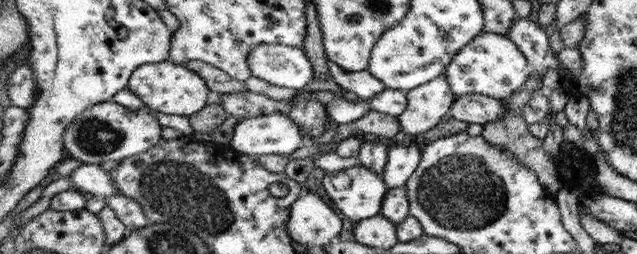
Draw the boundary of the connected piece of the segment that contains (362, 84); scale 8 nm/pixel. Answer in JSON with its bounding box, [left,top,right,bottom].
[326,57,385,100]

